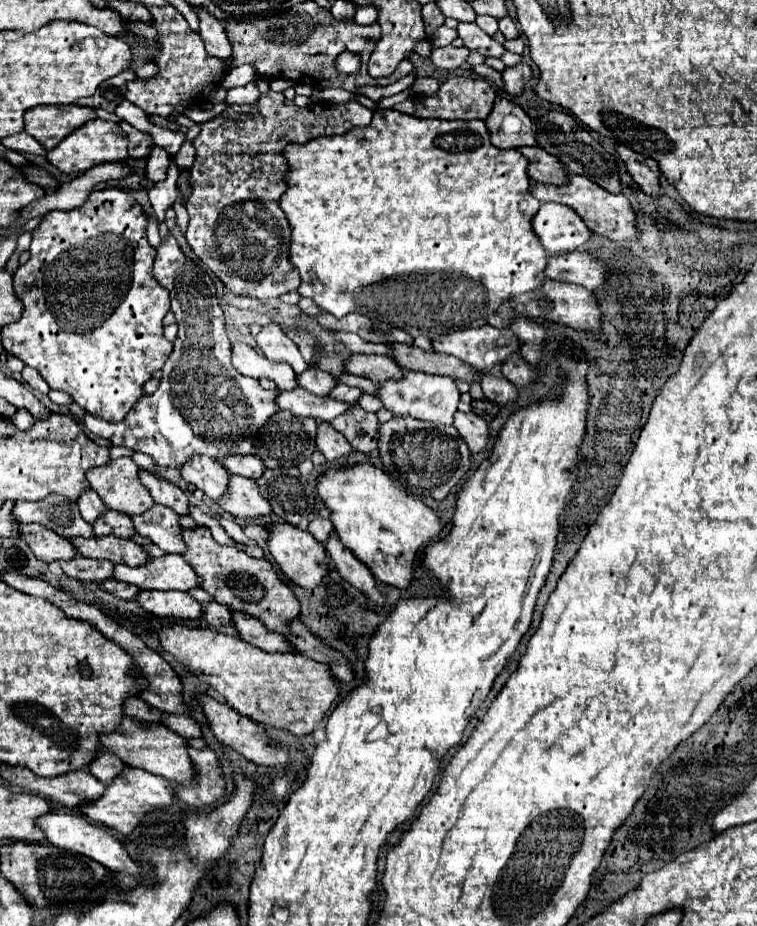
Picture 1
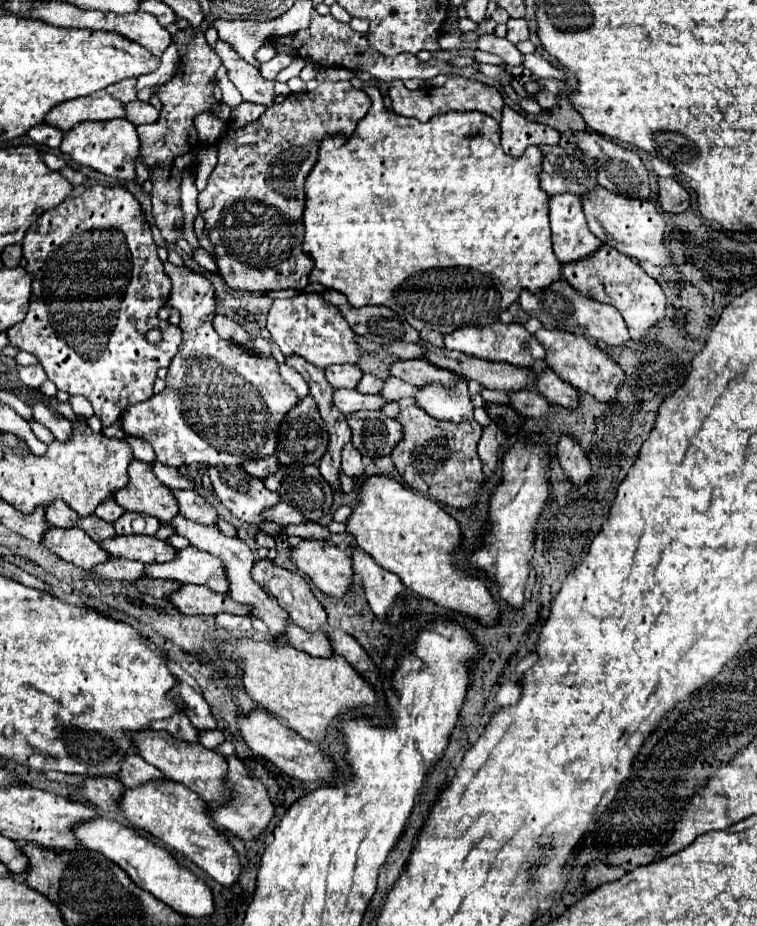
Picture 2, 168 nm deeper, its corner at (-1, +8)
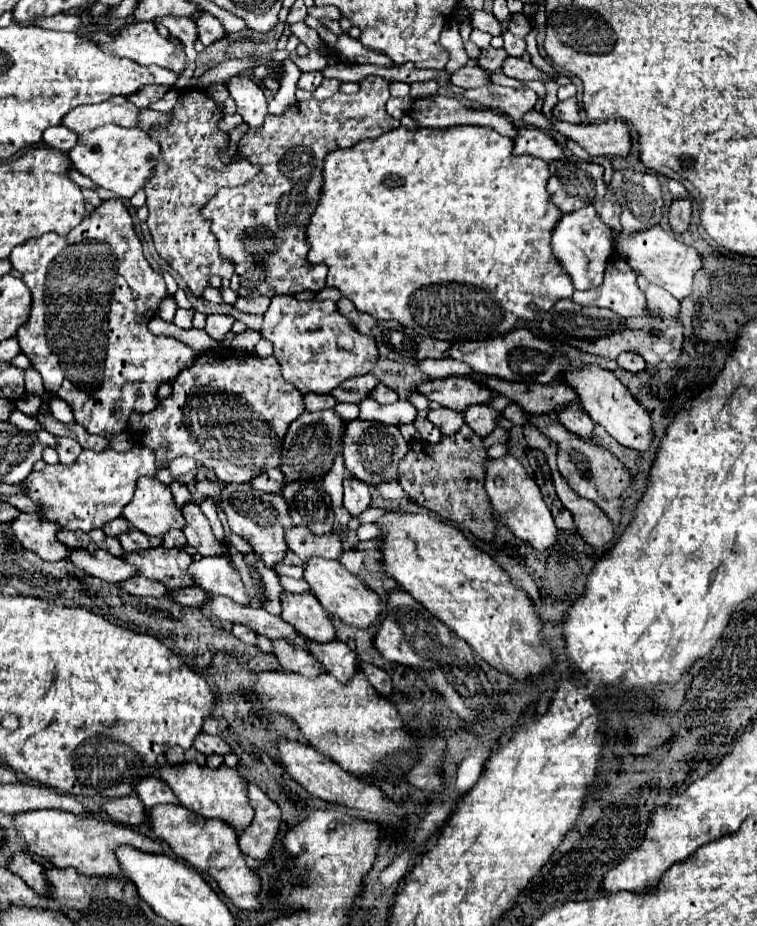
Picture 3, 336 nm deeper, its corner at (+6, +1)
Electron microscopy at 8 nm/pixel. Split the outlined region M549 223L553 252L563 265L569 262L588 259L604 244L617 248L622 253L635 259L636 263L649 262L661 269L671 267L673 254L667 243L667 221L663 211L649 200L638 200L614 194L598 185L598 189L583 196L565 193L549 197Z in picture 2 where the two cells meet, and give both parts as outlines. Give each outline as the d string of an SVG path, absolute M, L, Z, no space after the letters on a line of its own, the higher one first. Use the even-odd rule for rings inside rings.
M598 185L597 190L582 196L582 203L590 231L603 244L617 248L636 263L649 262L661 269L671 267L673 254L667 243L667 221L652 201L620 196Z
M565 193L549 197L549 223L553 252L563 265L569 262L588 259L600 247L604 247L602 240L592 234L583 210L582 196Z

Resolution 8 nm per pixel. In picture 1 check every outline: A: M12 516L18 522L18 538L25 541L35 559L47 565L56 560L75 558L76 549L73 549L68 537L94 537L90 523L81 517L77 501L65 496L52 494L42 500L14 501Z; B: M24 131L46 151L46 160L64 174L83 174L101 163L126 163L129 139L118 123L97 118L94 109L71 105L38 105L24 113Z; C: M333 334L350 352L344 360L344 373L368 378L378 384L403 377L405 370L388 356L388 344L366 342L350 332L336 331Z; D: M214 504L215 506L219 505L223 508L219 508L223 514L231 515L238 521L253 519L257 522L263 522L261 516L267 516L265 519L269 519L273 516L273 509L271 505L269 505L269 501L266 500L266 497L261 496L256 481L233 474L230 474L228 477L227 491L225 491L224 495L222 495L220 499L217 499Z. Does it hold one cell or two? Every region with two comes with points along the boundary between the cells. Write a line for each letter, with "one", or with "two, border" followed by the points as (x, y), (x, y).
A: two, border (18, 523), (40, 523), (58, 535), (67, 537)
B: two, border (96, 117), (79, 125), (46, 151)
C: two, border (350, 354), (376, 353), (387, 355)
D: one

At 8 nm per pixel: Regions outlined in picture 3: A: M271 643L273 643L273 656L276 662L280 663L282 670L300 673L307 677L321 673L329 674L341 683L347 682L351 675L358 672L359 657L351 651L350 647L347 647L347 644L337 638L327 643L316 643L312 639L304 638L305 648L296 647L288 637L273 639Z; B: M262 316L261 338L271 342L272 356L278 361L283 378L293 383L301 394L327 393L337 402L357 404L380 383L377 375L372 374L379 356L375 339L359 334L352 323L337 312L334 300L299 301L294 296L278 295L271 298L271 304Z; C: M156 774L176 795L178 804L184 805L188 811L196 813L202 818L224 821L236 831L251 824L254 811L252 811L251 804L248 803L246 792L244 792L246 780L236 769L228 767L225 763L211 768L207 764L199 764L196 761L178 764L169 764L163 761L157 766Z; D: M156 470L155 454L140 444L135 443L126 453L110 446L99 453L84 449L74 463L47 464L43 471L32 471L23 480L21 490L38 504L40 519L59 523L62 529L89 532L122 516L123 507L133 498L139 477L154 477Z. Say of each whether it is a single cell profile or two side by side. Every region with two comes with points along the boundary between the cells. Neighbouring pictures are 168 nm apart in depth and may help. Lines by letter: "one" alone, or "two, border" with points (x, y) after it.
A: two, border (305, 647), (316, 660), (326, 673)
B: two, border (371, 372), (351, 376), (343, 380), (330, 393)
C: one
D: one

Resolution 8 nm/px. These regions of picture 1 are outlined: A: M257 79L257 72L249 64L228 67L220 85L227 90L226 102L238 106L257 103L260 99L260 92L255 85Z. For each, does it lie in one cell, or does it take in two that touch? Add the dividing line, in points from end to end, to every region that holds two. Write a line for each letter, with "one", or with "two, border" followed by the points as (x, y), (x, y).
A: two, border (254, 82), (249, 81), (243, 86), (231, 87), (227, 90)

